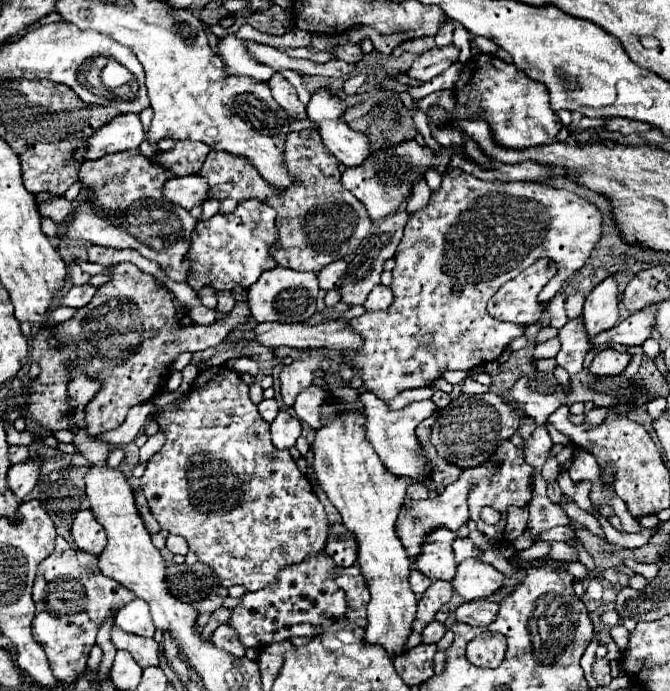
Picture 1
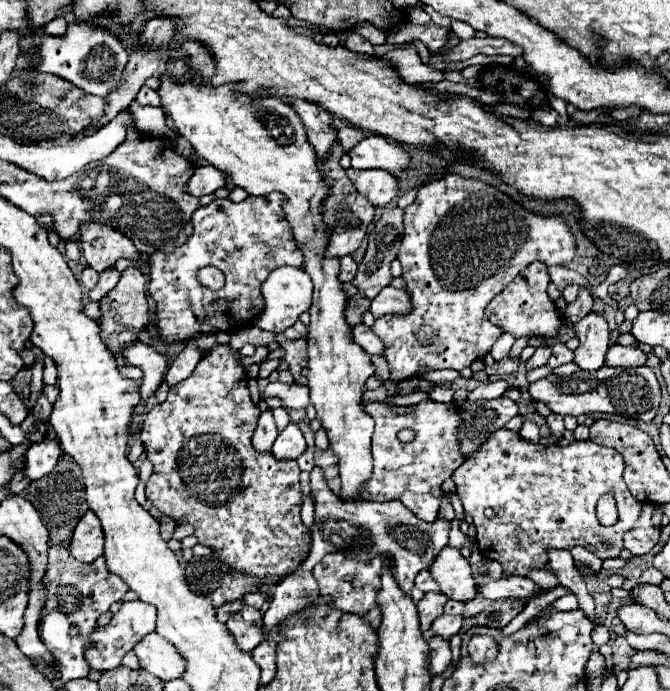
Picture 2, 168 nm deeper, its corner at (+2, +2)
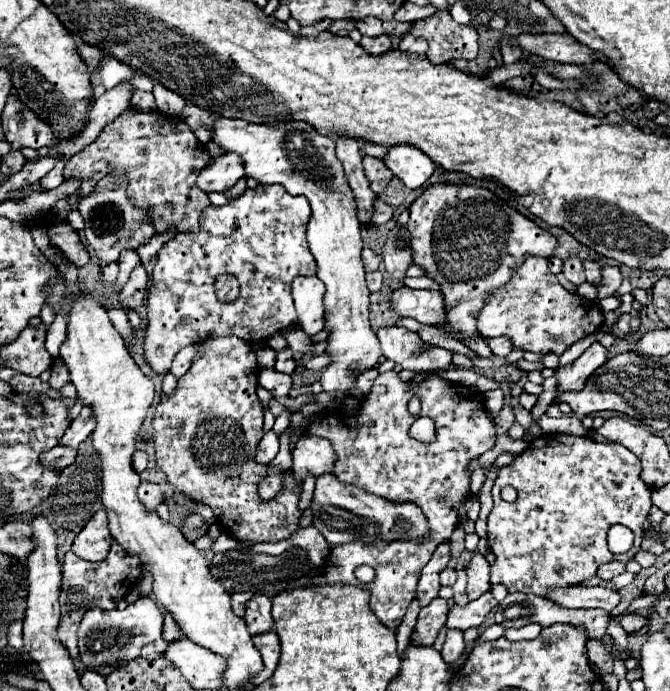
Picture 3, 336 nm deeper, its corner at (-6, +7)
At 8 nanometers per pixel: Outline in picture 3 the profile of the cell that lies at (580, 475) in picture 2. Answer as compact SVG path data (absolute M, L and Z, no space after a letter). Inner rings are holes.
M544 433L534 439L526 451L514 455L510 465L500 467L498 477L494 479L494 507L488 515L488 545L496 555L496 563L492 565L490 583L504 583L510 593L522 591L544 595L548 587L570 587L594 577L602 563L630 561L640 551L644 521L652 507L652 491L638 475L640 461L620 443L600 443L592 437L572 437L562 433ZM508 485L518 491L518 499L512 503L502 501L500 497L500 491ZM616 523L626 525L634 533L634 545L624 555L614 555L606 547L606 531Z

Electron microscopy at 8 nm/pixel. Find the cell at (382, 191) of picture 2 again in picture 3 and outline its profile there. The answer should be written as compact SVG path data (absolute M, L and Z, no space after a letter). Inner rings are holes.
M364 157L364 173L366 173L366 177L368 177L368 181L370 181L370 189L374 191L374 193L380 193L380 191L384 191L386 187L388 187L388 183L392 181L392 171L380 161L380 159L376 159L376 157Z

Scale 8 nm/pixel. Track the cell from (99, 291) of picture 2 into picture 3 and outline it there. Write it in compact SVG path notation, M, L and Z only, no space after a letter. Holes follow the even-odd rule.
M124 251L120 253L120 259L118 259L118 265L120 265L120 273L118 273L118 279L114 281L114 291L122 289L130 277L130 271L140 263L140 257L136 251Z

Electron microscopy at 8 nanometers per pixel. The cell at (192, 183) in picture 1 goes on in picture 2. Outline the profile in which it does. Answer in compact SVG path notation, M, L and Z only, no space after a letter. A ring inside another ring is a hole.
M198 166L188 182L188 194L200 198L204 194L214 194L224 184L226 178L224 174L220 174L220 170L216 170L214 166Z

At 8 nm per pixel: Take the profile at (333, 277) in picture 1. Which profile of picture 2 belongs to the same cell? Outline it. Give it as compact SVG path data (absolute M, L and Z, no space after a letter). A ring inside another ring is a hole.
M352 256L340 258L340 280L342 282L352 282L352 278L356 276L356 270L358 270L358 264L354 262Z

